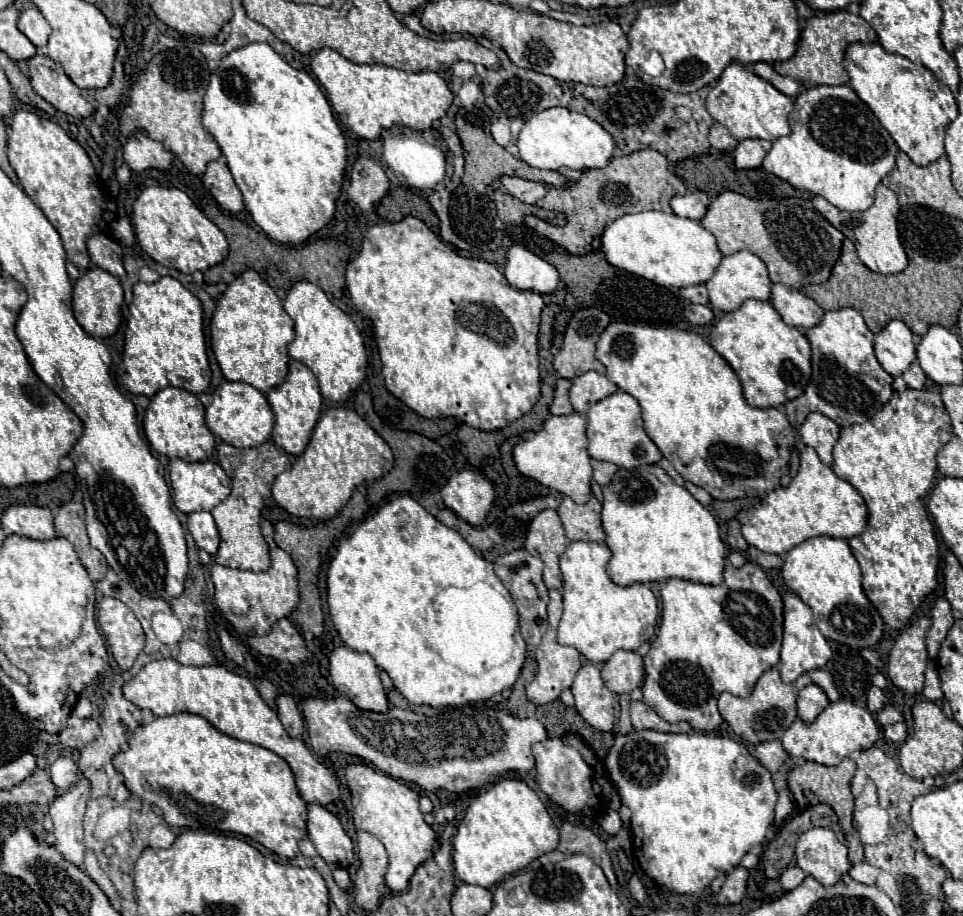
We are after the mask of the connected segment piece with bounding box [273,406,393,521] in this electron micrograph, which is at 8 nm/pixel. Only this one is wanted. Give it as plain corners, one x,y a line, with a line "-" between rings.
337,406
337,409
327,409
317,421
313,437
305,453
297,457
295,465
275,479
273,497
287,513
295,517
329,521
351,499
356,487
371,485
391,469
391,447
353,409

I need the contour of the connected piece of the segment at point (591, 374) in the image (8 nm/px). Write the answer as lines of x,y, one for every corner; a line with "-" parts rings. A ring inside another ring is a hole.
587,371
573,379
573,387
569,395
571,395
571,405
575,407
575,411
579,415
587,415
589,405
601,401
607,395
613,395
615,391
619,391
619,387
611,383
605,375
597,371

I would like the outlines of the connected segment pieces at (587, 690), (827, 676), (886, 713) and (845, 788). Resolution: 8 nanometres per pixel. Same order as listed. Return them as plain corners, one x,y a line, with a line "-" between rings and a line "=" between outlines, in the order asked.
587,663
579,669
573,687
575,707
581,717
599,731
613,731
619,723
619,695
609,691
601,679
601,671
=
817,669
817,671
809,671
809,673
803,673
797,681
795,681
795,687
797,689
803,689
807,685
821,685
821,689
825,689
827,697
831,703
839,701
839,695
835,691
835,685
833,685
833,677
829,671
823,671
823,669
=
889,705
889,707
881,709
881,713
877,713
877,721
879,721
879,725
881,725
881,727
887,727
887,725
891,725
891,723
903,721
903,713
=
843,759
837,767
827,767
827,765
819,765
813,761
807,761
799,767
795,767
789,773
789,781
797,783
805,797
809,797
815,803
827,803
833,807
833,811
839,817
839,823
843,827
843,831
849,835
853,833
853,795
851,795
851,779
855,775
855,761
853,759

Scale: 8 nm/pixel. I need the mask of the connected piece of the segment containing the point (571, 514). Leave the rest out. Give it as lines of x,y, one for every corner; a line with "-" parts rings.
563,497
557,513
571,541
605,541
605,531
601,527
601,503
595,497
583,505

